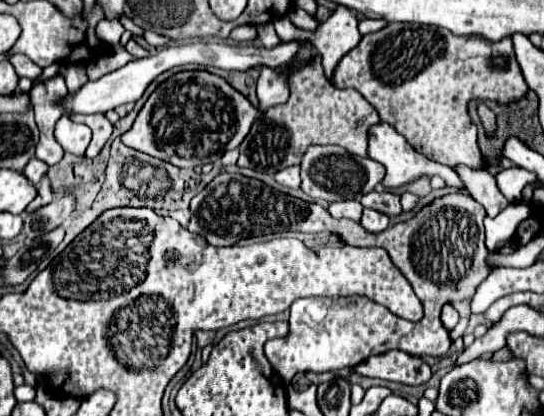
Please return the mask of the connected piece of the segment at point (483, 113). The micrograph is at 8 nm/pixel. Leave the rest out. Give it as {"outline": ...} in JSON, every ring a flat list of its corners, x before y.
{"outline":[[480,104,478,106,478,114,482,118,482,124,484,124,486,132,488,134,494,134,494,130,496,130,496,116,494,116,494,112,486,104]]}

